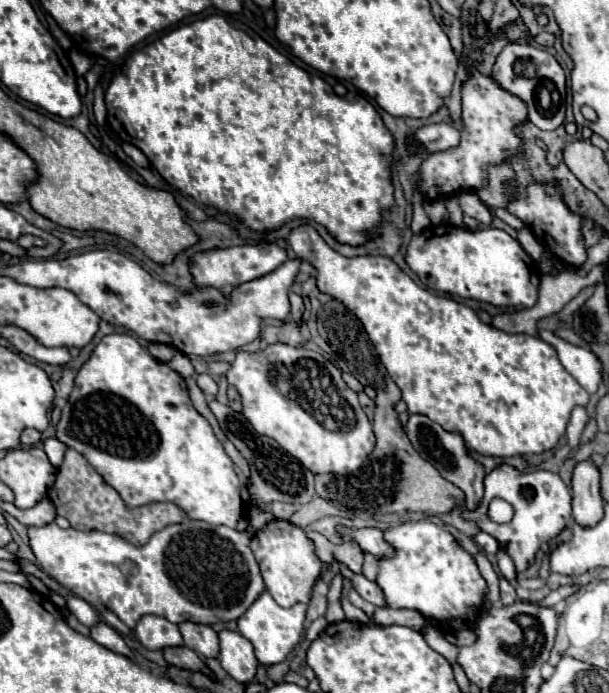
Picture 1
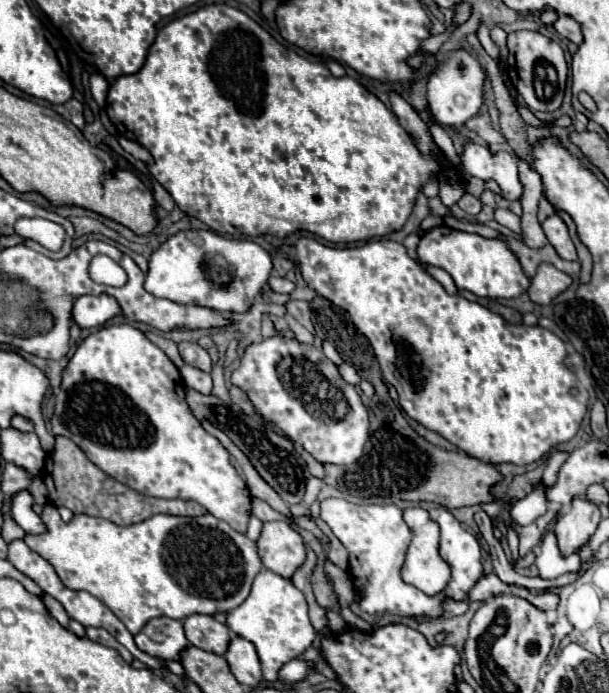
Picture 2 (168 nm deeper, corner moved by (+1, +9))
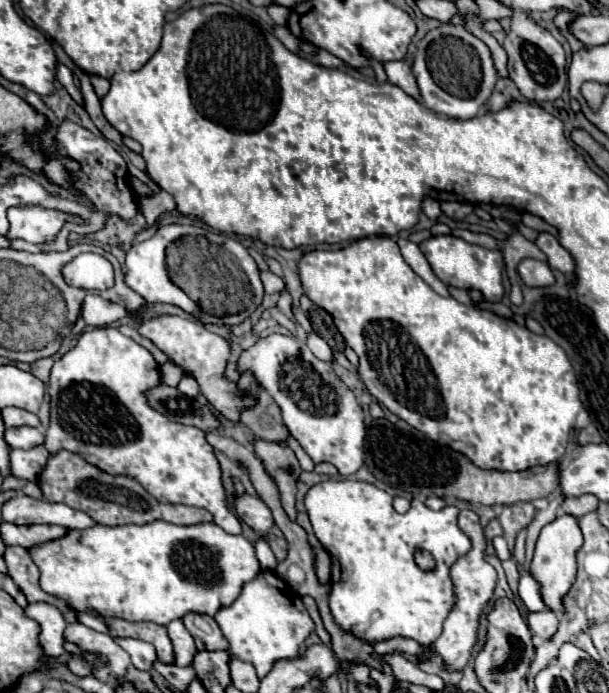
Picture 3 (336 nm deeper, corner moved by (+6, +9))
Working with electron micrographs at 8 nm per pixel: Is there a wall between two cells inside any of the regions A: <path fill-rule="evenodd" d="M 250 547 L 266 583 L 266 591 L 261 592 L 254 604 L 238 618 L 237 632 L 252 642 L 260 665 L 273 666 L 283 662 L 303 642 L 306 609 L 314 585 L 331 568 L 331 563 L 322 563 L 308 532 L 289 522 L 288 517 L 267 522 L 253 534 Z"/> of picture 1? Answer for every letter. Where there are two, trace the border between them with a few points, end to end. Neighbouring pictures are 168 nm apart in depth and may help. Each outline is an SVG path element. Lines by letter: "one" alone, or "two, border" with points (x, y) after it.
A: two, border (266, 591), (279, 605), (284, 607), (288, 607), (296, 602), (306, 605)

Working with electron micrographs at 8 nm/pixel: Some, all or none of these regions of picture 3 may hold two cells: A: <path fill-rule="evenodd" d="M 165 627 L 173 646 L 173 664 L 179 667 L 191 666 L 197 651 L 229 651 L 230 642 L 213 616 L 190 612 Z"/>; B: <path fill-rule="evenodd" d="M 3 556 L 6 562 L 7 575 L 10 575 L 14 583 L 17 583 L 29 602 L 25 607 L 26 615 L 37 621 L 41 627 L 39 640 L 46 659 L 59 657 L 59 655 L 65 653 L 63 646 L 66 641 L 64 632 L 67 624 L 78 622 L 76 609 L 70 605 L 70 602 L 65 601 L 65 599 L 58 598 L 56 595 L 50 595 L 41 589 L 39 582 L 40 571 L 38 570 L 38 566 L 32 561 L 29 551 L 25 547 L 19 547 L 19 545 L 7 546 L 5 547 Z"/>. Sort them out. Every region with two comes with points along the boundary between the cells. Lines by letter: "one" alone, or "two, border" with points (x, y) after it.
A: two, border (181, 620), (193, 639), (197, 650)
B: two, border (29, 603), (36, 601), (49, 602), (62, 614), (67, 623)

